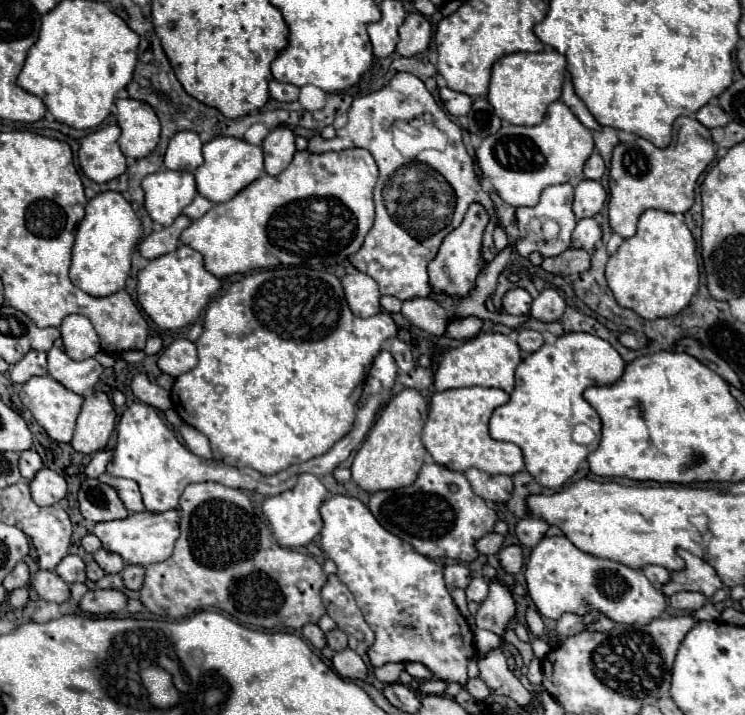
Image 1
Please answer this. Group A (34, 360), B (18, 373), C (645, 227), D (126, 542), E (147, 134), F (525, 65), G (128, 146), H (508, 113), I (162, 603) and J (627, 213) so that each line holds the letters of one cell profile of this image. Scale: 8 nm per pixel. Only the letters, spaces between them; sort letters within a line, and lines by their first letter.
A B
C
D
E G
F H
I
J

